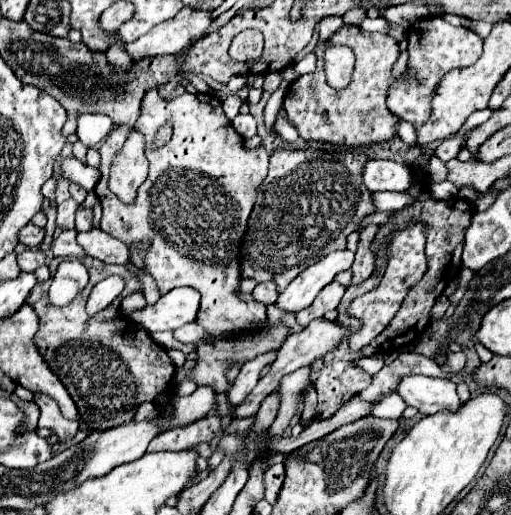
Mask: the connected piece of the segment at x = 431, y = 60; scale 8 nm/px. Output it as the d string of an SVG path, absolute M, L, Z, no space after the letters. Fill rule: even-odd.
M425 17L423 21L411 25L407 31L409 39L409 67L415 71L411 81L397 83L391 87L387 97L387 107L395 111L395 115L403 117L411 125L425 125L425 117L431 115L431 101L435 97L437 85L445 73L459 67L471 67L483 53L483 37L465 27L453 27L443 19Z

